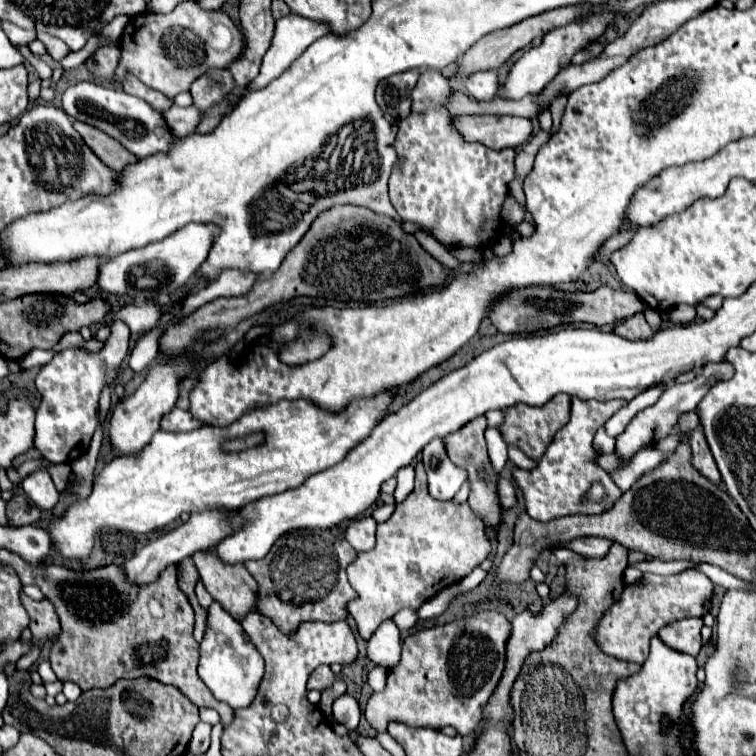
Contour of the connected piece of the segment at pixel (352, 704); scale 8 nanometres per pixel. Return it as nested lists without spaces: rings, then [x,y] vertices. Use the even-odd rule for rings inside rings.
[[[341,695],[339,699],[335,699],[333,703],[333,719],[341,725],[345,725],[345,729],[351,733],[357,729],[359,719],[361,719],[361,711],[359,711],[359,703],[355,701],[355,697],[351,695]]]

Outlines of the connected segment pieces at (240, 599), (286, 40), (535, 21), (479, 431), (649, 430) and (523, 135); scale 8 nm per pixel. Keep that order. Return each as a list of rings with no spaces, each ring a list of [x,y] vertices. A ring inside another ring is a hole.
[[[193,553],[193,563],[199,579],[215,601],[227,609],[235,619],[255,609],[255,579],[247,573],[245,565],[227,565],[215,553]]]
[[[295,13],[279,19],[271,47],[263,57],[261,71],[247,91],[263,89],[269,81],[279,77],[313,41],[325,37],[327,33],[331,33],[331,27],[323,21],[305,19]]]
[[[577,5],[575,9],[555,9],[555,11],[547,11],[547,13],[541,13],[541,15],[535,15],[535,17],[529,17],[527,21],[521,21],[521,23],[515,23],[499,33],[491,33],[487,37],[483,37],[483,41],[475,43],[467,53],[463,53],[463,59],[457,67],[457,75],[473,75],[477,71],[487,71],[487,69],[499,69],[515,51],[531,45],[531,41],[535,37],[543,37],[547,35],[549,31],[557,29],[557,27],[563,27],[567,23],[573,21],[573,17],[581,11],[587,11],[591,5]]]
[[[477,417],[475,421],[469,421],[463,429],[451,433],[445,437],[445,445],[447,445],[447,453],[449,457],[453,457],[453,461],[457,465],[467,465],[467,471],[469,471],[469,483],[471,483],[471,495],[469,495],[469,505],[471,509],[475,509],[485,525],[489,527],[497,527],[501,523],[501,507],[499,507],[499,499],[497,499],[497,493],[495,493],[495,485],[497,485],[497,475],[489,463],[489,457],[487,457],[487,443],[485,443],[485,433],[487,429],[487,419],[485,417]]]
[[[711,363],[711,365],[705,365],[701,369],[701,373],[691,381],[691,383],[673,383],[665,389],[665,393],[659,397],[659,401],[647,409],[643,409],[641,413],[637,413],[633,417],[633,421],[627,425],[623,437],[617,437],[617,455],[621,459],[621,465],[625,465],[639,449],[643,447],[651,447],[651,443],[655,443],[657,439],[661,437],[667,437],[675,427],[677,427],[677,421],[679,421],[679,415],[687,413],[687,411],[693,411],[699,401],[705,397],[705,393],[721,379],[729,379],[733,375],[733,369],[731,369],[731,363]]]
[[[475,115],[455,117],[453,127],[469,143],[481,143],[489,149],[501,151],[507,147],[521,147],[531,137],[531,121],[525,117],[507,115]]]

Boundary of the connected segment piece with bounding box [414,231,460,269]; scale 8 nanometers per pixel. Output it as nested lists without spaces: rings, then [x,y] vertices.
[[[417,231],[414,236],[421,246],[434,258],[436,258],[443,266],[449,269],[456,269],[460,266],[460,262],[453,257],[446,248],[436,241],[433,237],[422,231]]]

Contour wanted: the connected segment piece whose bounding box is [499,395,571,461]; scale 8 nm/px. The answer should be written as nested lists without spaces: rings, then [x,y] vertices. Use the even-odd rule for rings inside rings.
[[[553,397],[547,405],[535,409],[535,407],[529,407],[529,405],[513,405],[511,409],[505,409],[505,421],[503,425],[499,427],[499,431],[503,433],[505,441],[507,443],[513,443],[517,445],[527,457],[531,459],[539,459],[543,453],[545,453],[545,447],[547,443],[551,441],[551,437],[567,423],[567,417],[569,417],[569,407],[571,407],[571,397]]]

